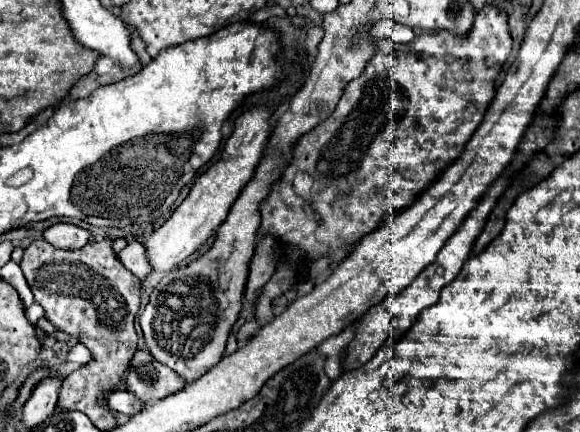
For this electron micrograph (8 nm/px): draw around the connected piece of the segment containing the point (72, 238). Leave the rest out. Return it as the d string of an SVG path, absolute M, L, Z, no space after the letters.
M59 222L59 224L53 224L49 226L45 232L43 232L43 238L57 246L57 248L65 248L65 250L75 250L75 248L81 248L89 242L91 234L89 230L85 228L79 228L75 224L65 224L65 222Z

